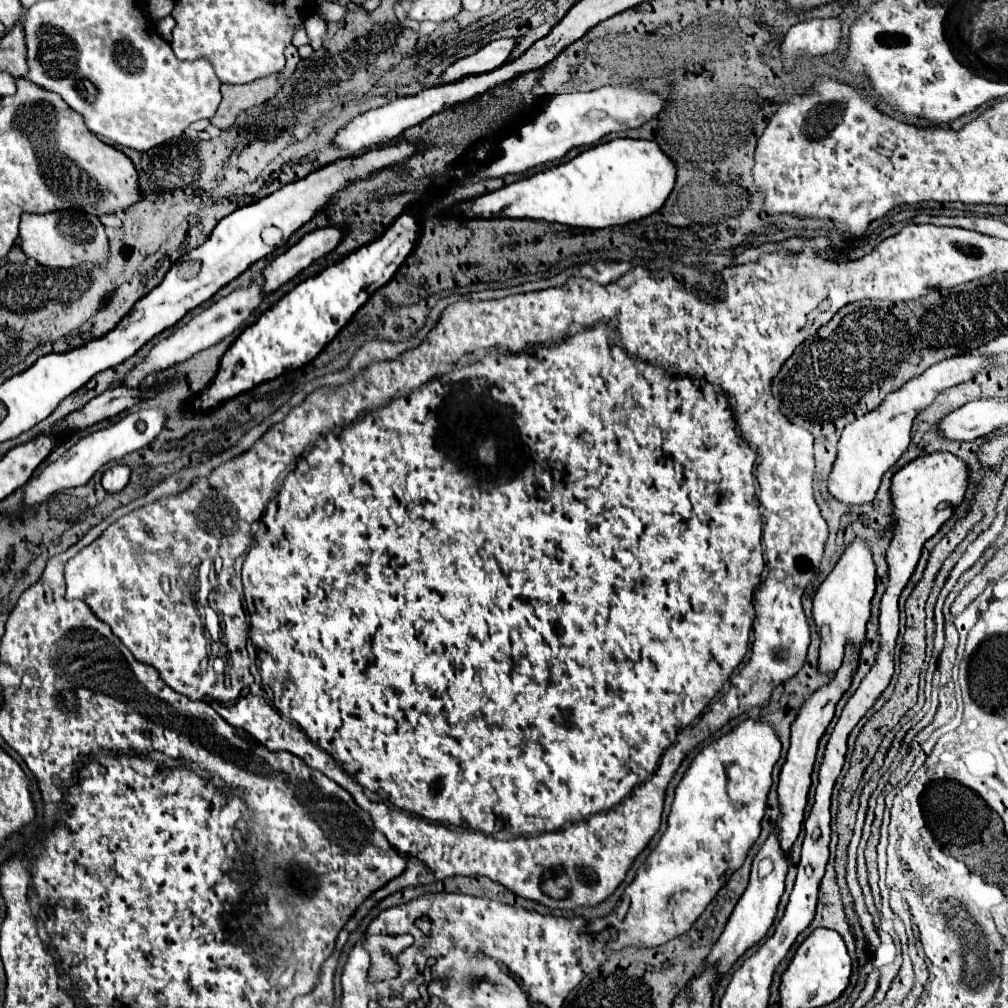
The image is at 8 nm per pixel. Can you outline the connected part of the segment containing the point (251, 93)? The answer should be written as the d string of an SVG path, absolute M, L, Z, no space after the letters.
M287 45L285 57L287 57L287 65L277 75L269 75L265 79L245 83L245 85L227 85L227 83L223 83L221 85L223 99L217 107L217 113L209 119L209 123L219 127L219 129L229 129L235 123L235 119L241 111L247 111L251 107L263 105L265 101L273 99L277 95L277 91L285 85L285 81L295 73L295 67L299 63L297 47Z

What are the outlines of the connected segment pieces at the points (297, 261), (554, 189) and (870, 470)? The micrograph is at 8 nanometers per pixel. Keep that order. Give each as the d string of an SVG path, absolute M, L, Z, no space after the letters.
M323 227L307 233L299 243L279 255L263 273L267 293L275 291L283 283L291 281L303 269L307 269L313 261L329 255L343 239L341 227Z
M613 139L599 143L575 159L549 167L541 173L515 181L499 191L487 193L473 201L461 203L457 213L469 217L513 217L543 219L571 227L605 229L639 221L663 207L673 191L677 165L655 141L647 139Z
M959 355L959 357L939 361L939 363L931 365L931 369L927 369L919 377L913 377L911 381L907 381L895 393L887 395L877 409L873 409L871 413L865 413L863 417L859 417L853 423L847 423L841 433L841 439L837 443L837 459L835 459L829 479L827 479L829 493L837 501L847 503L847 505L871 503L879 489L881 475L891 465L895 465L895 461L907 451L909 431L911 431L911 423L913 423L915 415L921 409L925 409L927 405L931 405L931 401L943 389L949 389L953 385L959 385L959 383L971 379L979 371L979 367L983 367L985 363L987 363L987 357L979 357L979 355L977 357L975 355Z

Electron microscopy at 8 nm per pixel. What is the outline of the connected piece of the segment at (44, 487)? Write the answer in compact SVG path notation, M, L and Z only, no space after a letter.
M153 407L153 409L139 409L131 415L127 415L125 419L109 425L107 429L99 429L95 433L89 433L79 443L75 443L69 451L65 451L65 455L61 455L53 463L47 463L39 473L33 475L33 479L29 479L25 483L23 505L33 507L33 505L47 501L49 495L53 495L53 493L85 485L95 475L95 471L101 469L105 463L109 463L111 459L121 459L123 455L149 445L159 435L159 431L163 429L163 423L165 423L163 409Z

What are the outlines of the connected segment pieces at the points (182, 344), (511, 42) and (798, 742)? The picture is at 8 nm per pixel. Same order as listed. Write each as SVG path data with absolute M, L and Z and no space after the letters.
M261 277L253 279L249 285L245 285L245 287L241 287L241 289L235 289L233 293L229 293L227 297L219 299L219 301L213 303L209 309L205 309L203 313L199 313L197 317L193 317L187 325L181 325L169 339L159 341L159 343L151 349L151 353L125 375L123 385L125 385L125 387L131 387L131 389L133 389L133 387L141 387L141 383L143 383L143 379L145 379L147 375L153 375L153 373L157 373L157 371L161 371L161 369L167 369L167 367L171 367L171 365L177 365L177 363L189 359L191 355L195 355L195 353L199 353L199 351L203 351L203 349L207 349L207 347L217 345L219 341L223 341L225 337L229 337L235 329L239 329L239 327L247 321L247 317L263 303L265 297L267 297L267 293L263 291L263 279L261 279Z
M497 39L489 45L485 45L483 49L479 49L475 55L459 59L441 75L443 83L453 83L467 75L487 73L491 69L497 69L499 65L503 65L509 59L509 55L517 43L519 43L519 39Z
M849 647L847 649L847 659L843 663L843 667L837 671L837 675L833 677L833 681L827 687L817 689L807 703L801 707L795 723L791 725L791 747L787 753L787 761L781 769L781 777L779 777L779 787L777 787L777 795L779 795L779 809L781 809L781 817L777 819L777 829L779 829L779 847L783 849L783 855L791 853L791 847L799 835L801 829L801 821L803 821L803 813L805 813L805 805L807 805L807 793L811 787L811 773L813 773L813 765L815 765L815 755L817 755L817 747L819 747L819 739L825 733L829 721L833 719L833 711L837 701L841 699L841 695L845 693L845 689L849 689L851 685L851 677L857 669L857 655L855 649Z

